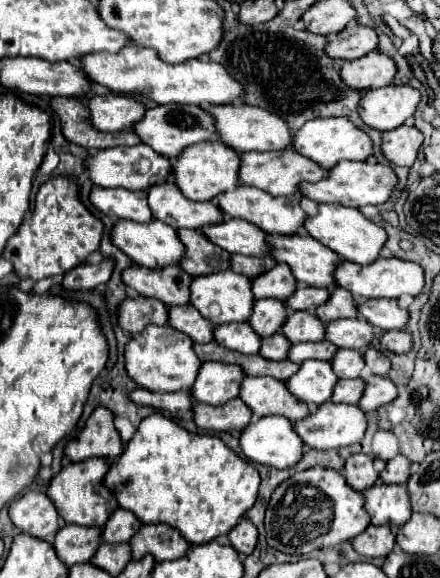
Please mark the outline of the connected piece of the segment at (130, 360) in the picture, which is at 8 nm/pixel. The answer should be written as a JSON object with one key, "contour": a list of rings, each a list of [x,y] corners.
{"contour":[[[150,324],[144,332],[132,336],[126,346],[126,372],[142,388],[152,392],[178,392],[190,390],[202,360],[194,352],[194,342],[184,332],[172,326]]]}

